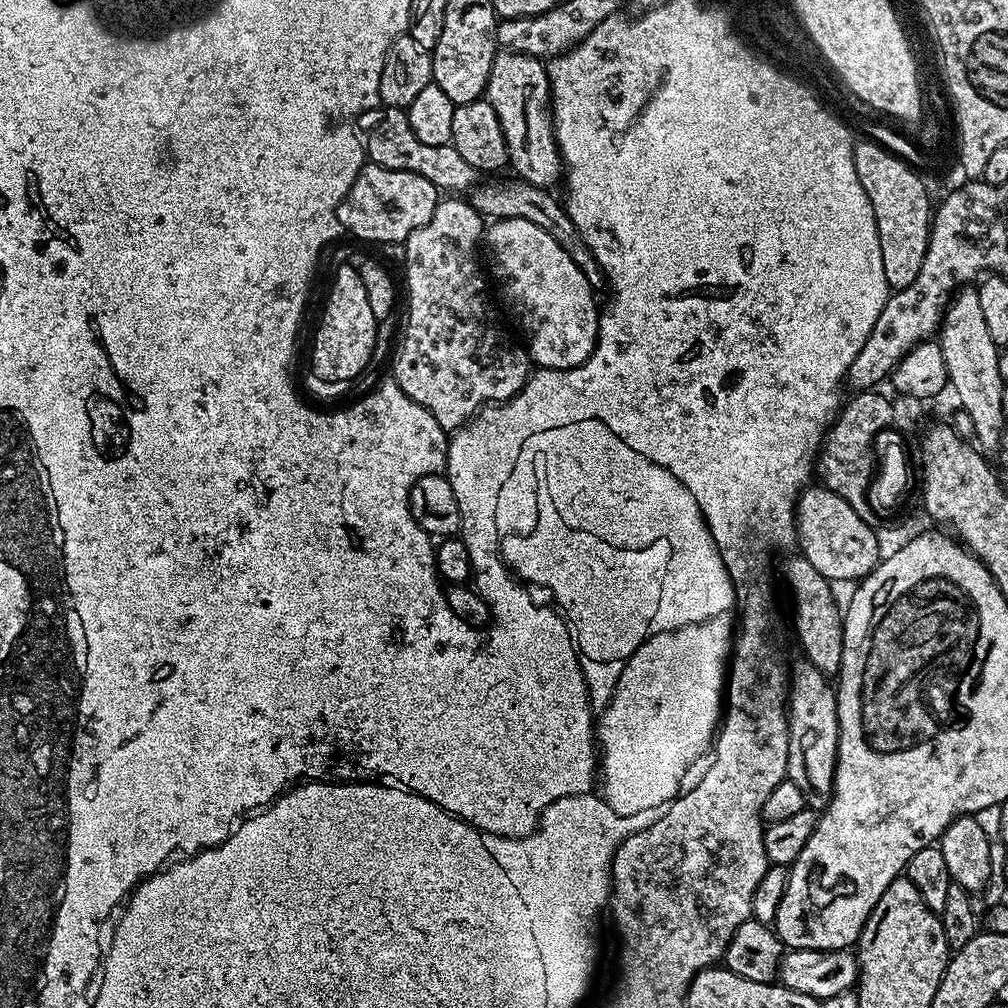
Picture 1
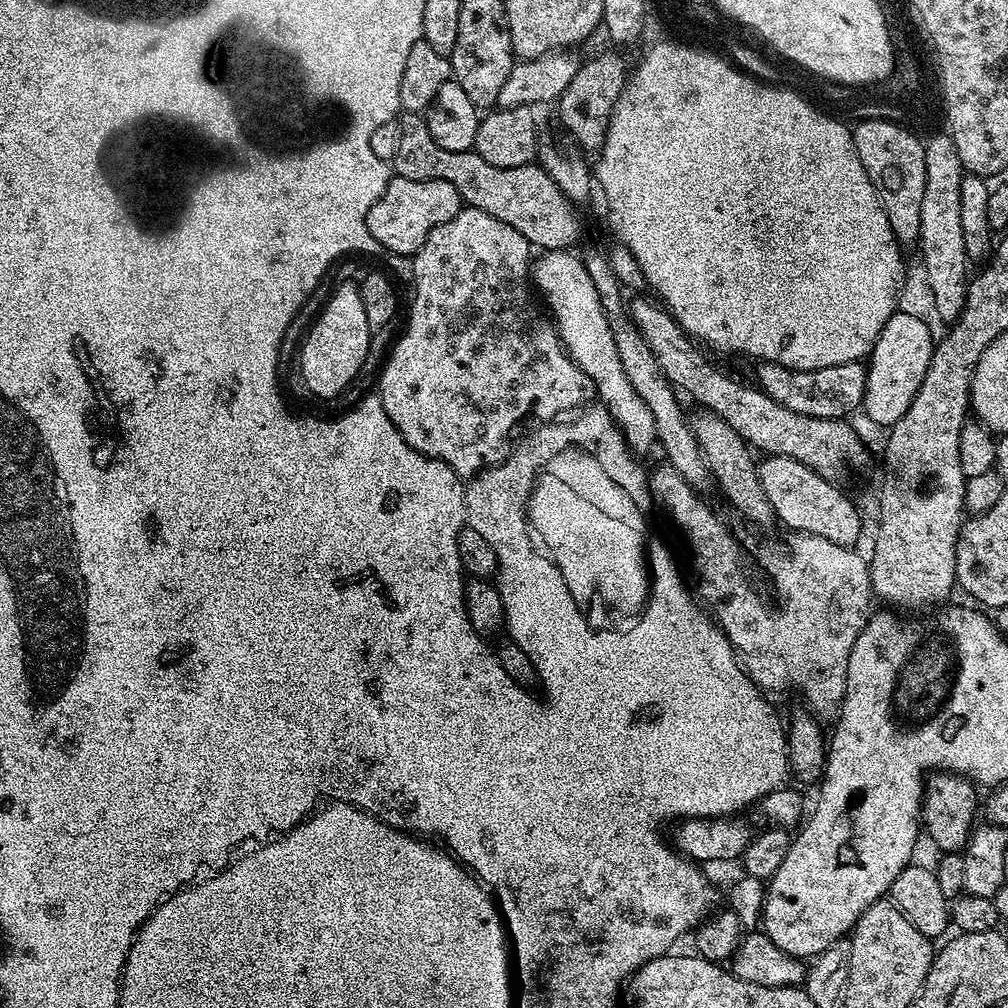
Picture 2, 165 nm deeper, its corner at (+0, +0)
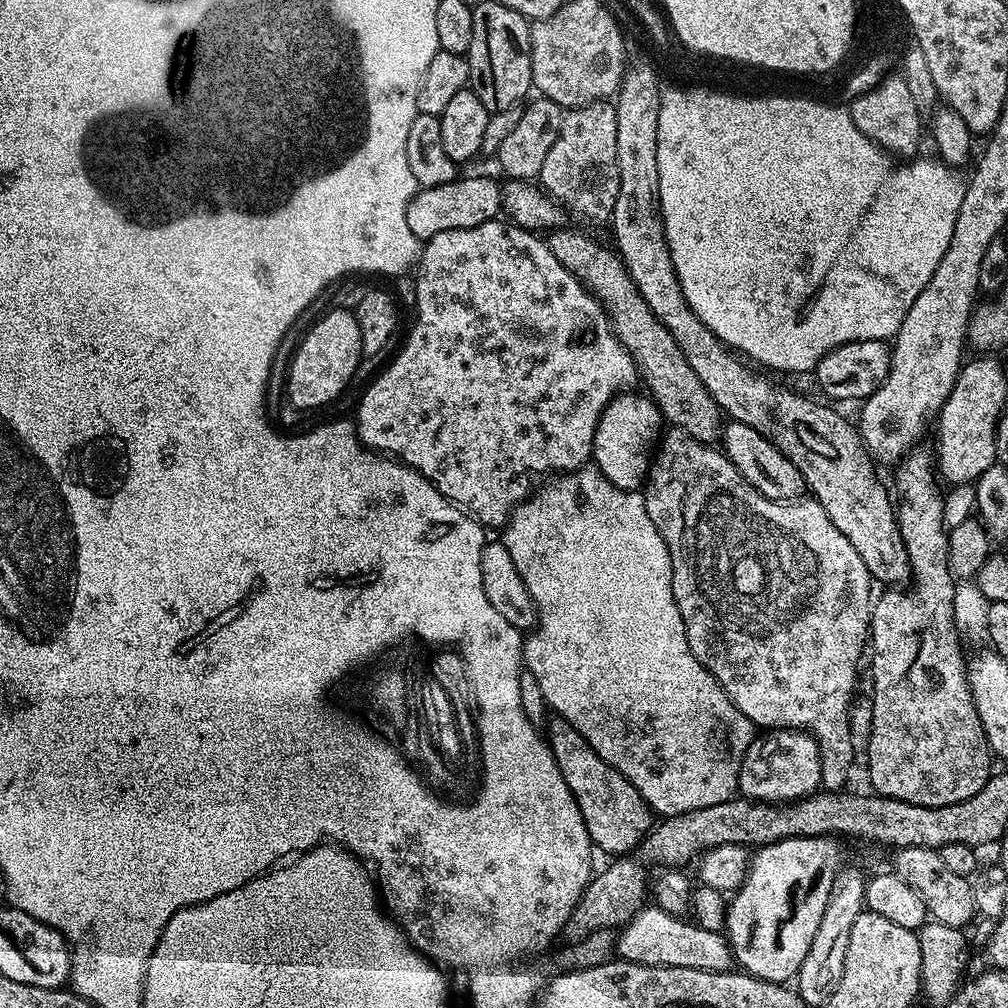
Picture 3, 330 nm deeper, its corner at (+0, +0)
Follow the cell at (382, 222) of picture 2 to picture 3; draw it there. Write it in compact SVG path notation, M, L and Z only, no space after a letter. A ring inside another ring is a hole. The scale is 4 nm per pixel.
M488 176L457 178L450 184L420 188L408 207L410 230L422 242L442 234L442 230L466 230L470 226L482 226L482 222L495 220L501 215L504 203L504 189L501 181Z

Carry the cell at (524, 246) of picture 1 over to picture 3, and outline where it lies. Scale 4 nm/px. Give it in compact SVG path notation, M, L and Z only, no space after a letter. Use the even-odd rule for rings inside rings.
M621 394L615 396L600 416L600 421L594 434L592 443L592 460L595 468L610 481L614 486L618 486L627 492L635 492L647 481L648 469L652 467L652 457L657 451L662 439L662 417L656 403L647 395L628 396L632 394Z

